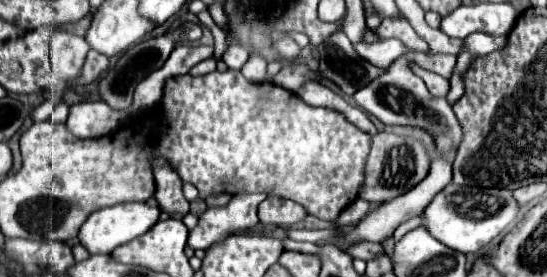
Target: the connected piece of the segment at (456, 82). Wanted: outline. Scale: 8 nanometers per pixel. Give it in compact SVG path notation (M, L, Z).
M473 32L465 38L457 64L451 74L451 102L457 102L463 96L463 88L465 88L463 78L465 78L465 72L475 62L475 58L487 56L491 52L499 52L505 46L507 46L507 36L489 36L483 32Z

